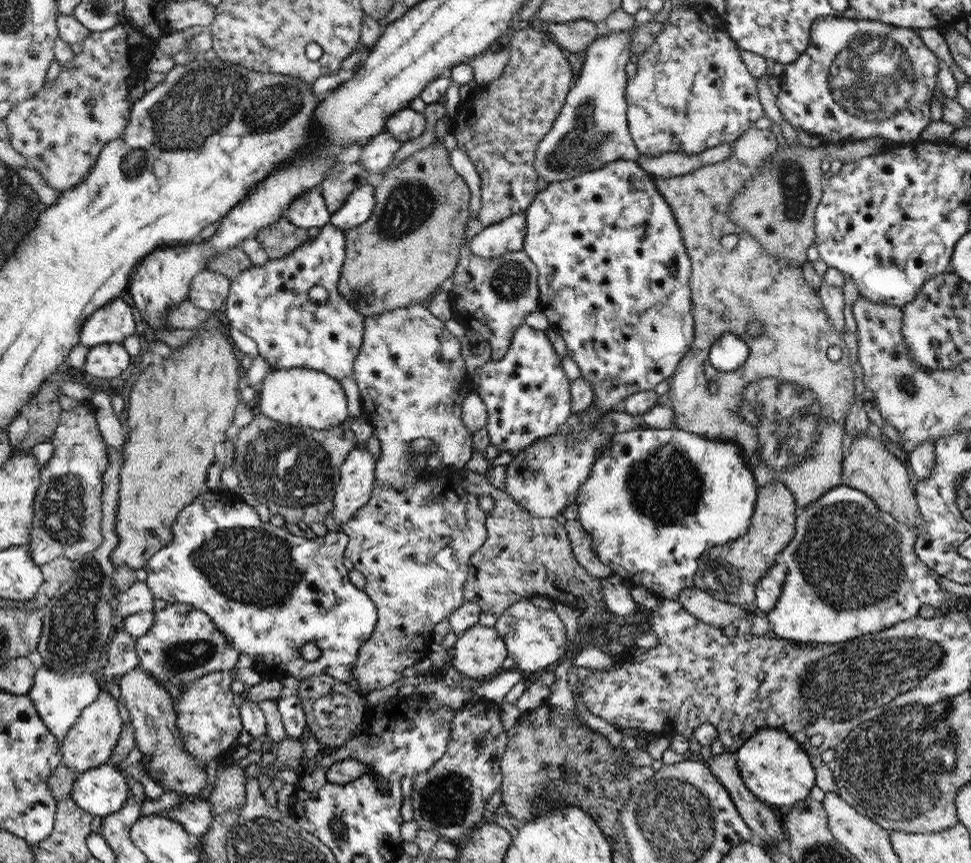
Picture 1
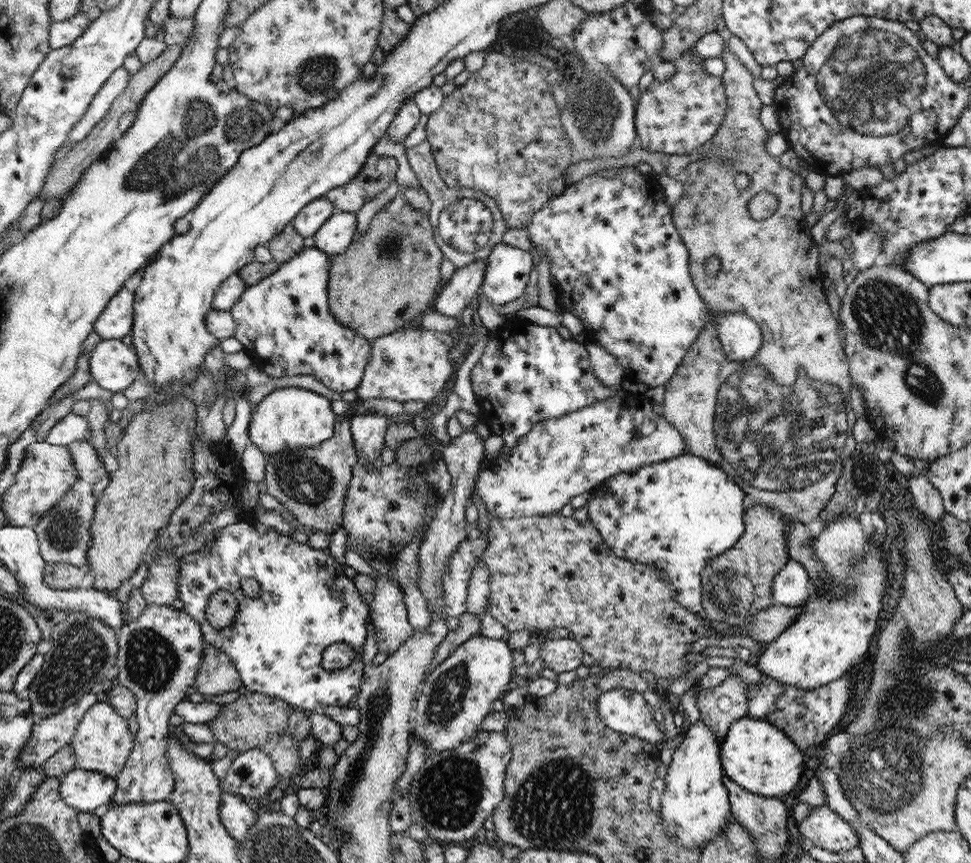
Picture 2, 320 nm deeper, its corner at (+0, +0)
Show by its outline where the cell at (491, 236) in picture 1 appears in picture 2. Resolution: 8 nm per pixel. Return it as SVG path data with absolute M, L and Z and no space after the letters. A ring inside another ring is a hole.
M487 259L474 261L464 268L455 269L450 280L441 289L441 294L433 304L433 310L444 316L460 318L461 312L477 296L478 288L483 283Z

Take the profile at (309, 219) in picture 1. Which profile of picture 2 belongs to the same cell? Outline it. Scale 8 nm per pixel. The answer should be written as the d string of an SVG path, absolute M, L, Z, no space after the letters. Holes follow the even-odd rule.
M320 197L303 207L293 221L294 229L304 238L314 236L335 213L335 205L325 197Z

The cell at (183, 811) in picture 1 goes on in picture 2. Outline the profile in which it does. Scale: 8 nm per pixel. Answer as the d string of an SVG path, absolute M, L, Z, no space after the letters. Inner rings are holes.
M229 792L223 794L221 820L237 841L244 840L248 836L248 832L257 822L257 817L251 802Z

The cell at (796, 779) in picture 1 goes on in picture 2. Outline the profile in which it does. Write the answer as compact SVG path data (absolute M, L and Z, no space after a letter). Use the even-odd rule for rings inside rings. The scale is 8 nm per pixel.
M747 714L731 724L720 747L724 774L748 792L765 797L781 797L792 792L802 776L804 758L796 745L770 721Z

